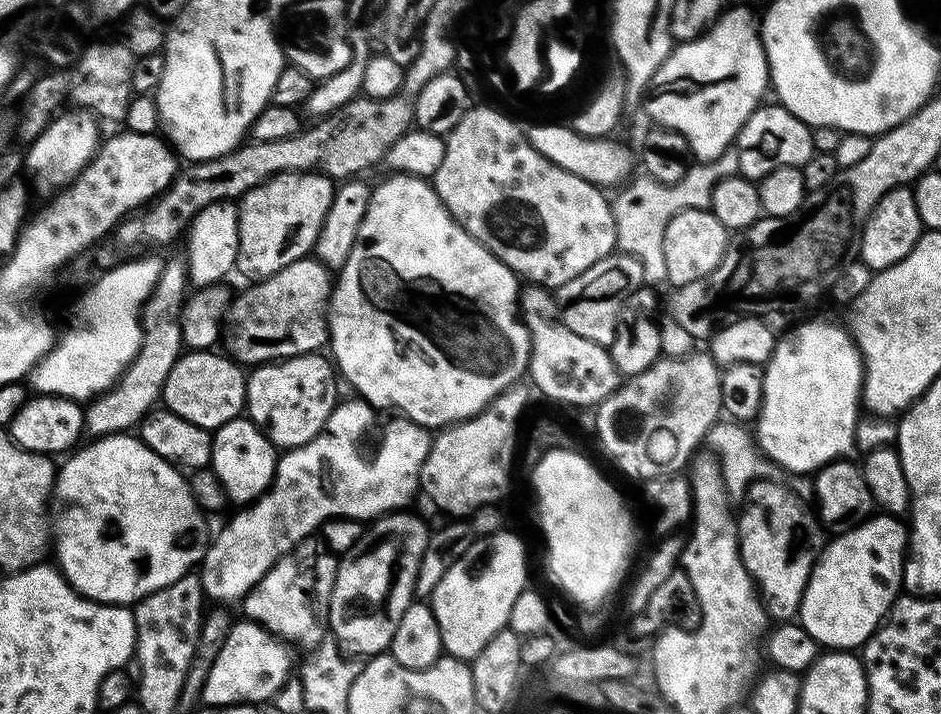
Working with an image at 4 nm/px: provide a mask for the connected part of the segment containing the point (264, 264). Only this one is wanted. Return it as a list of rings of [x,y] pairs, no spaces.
[[[307,170],[282,172],[250,189],[238,204],[240,245],[236,268],[256,276],[252,278],[270,278],[296,260],[305,259],[316,247],[333,193],[333,181],[327,175]]]

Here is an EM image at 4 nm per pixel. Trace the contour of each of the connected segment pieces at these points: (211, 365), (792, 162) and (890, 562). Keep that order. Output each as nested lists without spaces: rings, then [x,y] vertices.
[[[216,350],[185,351],[174,366],[170,366],[162,397],[163,407],[178,414],[178,418],[186,418],[186,422],[194,422],[194,426],[209,430],[237,419],[245,411],[248,398],[245,369],[239,363],[236,365],[230,357],[219,356],[218,353]]]
[[[761,103],[754,109],[750,118],[740,127],[734,141],[734,155],[739,164],[739,175],[745,180],[759,182],[763,176],[778,170],[782,166],[794,166],[803,169],[804,163],[812,156],[812,128],[803,122],[790,110],[786,110],[779,103]]]
[[[875,515],[857,528],[845,527],[841,536],[834,537],[821,552],[819,549],[812,565],[812,573],[802,594],[798,622],[808,631],[810,638],[814,638],[817,645],[825,649],[856,650],[867,644],[891,612],[896,597],[901,595],[906,559],[906,528],[899,524],[900,520],[895,515]]]

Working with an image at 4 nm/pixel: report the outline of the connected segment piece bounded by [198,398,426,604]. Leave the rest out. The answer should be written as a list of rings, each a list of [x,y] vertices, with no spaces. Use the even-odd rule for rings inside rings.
[[[363,398],[345,399],[343,402],[337,403],[335,410],[330,414],[330,418],[324,423],[324,429],[322,429],[314,439],[297,448],[287,449],[287,451],[277,459],[276,477],[272,479],[272,484],[267,492],[258,499],[253,500],[251,504],[241,507],[239,511],[237,511],[240,513],[238,513],[237,516],[213,538],[212,545],[210,545],[209,548],[207,545],[207,547],[203,549],[202,559],[198,564],[198,575],[204,589],[204,595],[209,601],[221,600],[224,604],[232,604],[235,600],[236,603],[243,601],[244,597],[251,593],[254,585],[256,585],[258,581],[275,566],[277,560],[279,560],[281,556],[286,556],[289,552],[293,551],[296,545],[307,537],[304,535],[306,535],[311,528],[312,531],[319,529],[324,521],[333,519],[337,516],[347,516],[350,520],[367,522],[371,516],[380,516],[383,512],[393,511],[392,513],[395,513],[397,510],[400,510],[395,510],[395,508],[402,507],[412,495],[417,495],[418,485],[420,483],[420,467],[424,464],[425,449],[423,447],[419,448],[419,446],[416,445],[416,440],[420,440],[423,436],[426,436],[425,429],[421,428],[419,424],[411,423],[404,418],[396,419],[397,421],[392,420],[388,425],[380,424],[380,420],[376,416],[379,416],[377,409],[373,408],[367,400]]]

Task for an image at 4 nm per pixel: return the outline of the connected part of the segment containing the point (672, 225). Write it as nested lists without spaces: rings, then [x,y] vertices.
[[[707,207],[684,208],[676,212],[665,228],[662,251],[666,254],[667,283],[673,289],[706,278],[722,262],[728,248],[730,230]]]

